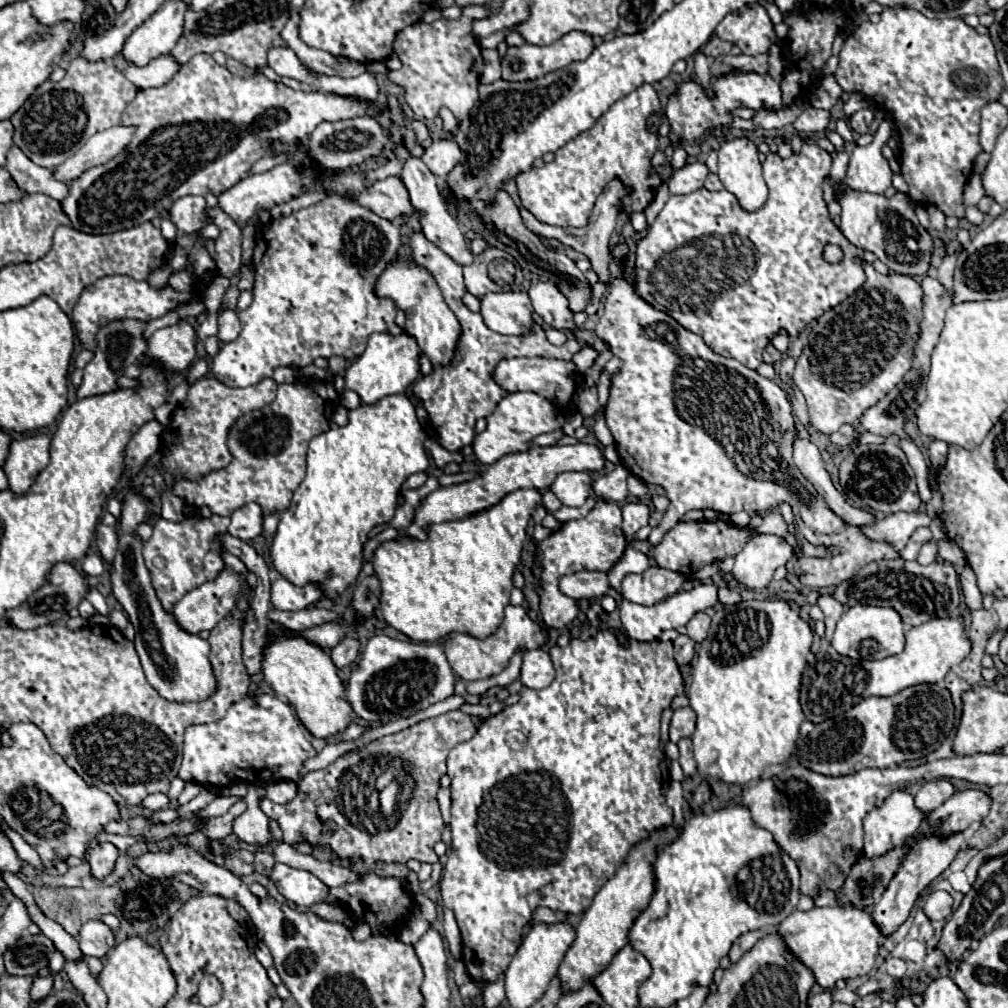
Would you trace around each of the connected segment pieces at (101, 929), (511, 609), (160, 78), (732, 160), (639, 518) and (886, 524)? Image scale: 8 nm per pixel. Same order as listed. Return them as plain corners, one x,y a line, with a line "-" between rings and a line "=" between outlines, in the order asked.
90,920
82,926
78,942
80,942
80,950
84,956
104,958
108,950
114,946
114,934
106,924
98,920
=
506,606
504,612
506,612
506,616
504,616
504,622
500,624
500,628
492,636
488,636
484,640
472,638
468,634
458,634
458,632
452,632
452,634
446,636
444,652
446,652
448,664
452,666
452,670
462,680
470,682
470,680
484,680
484,678
496,676
508,666
512,654
520,646
524,646
528,650
542,646
542,628
528,618
528,614
526,614
526,610
522,606
=
120,56
114,58
116,68
122,70
122,74
140,90
144,88
158,88
164,86
176,72
178,72
178,64
174,62
172,56
160,56
156,60
152,60
148,66
132,66
128,62
124,62
=
732,138
718,150
718,178
728,192
738,198
738,204
746,212
754,212
766,204
768,188
762,178
762,166
758,160
758,148
748,138
=
632,502
632,504
624,504
622,506
622,516
624,516
624,534
634,534
638,532
642,526
648,524
650,518
650,508
646,504
640,502
=
896,512
896,514
888,514
884,518
878,518
874,526
868,526
862,530
862,534
866,534
866,538
874,540
874,542
890,542
890,546
894,546
894,550
902,550
910,538
910,534
920,528
920,526
928,526
930,524
930,516
922,514
922,512

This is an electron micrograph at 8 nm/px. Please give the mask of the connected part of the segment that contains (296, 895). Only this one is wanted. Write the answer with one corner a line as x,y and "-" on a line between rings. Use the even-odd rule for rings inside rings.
276,864
270,880
274,880
278,892
286,900
294,902
300,908
308,908
316,902
324,902
328,896
328,888
324,886
322,880
318,880
310,872
302,872
286,864

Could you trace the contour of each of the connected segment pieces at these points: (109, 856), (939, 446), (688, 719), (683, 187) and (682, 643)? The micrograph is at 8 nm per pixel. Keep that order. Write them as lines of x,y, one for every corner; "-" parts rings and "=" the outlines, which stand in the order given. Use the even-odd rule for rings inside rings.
98,844
96,848
92,848
92,852
88,856
88,864
90,864
90,872
94,878
104,880
108,874
114,872
116,852
118,850
112,844
=
934,440
928,448
928,456
930,456
930,462
932,462
934,470
942,468
946,464
946,458
948,458
948,444
940,442
940,440
=
690,706
674,710
672,722
670,722
670,742
676,744
680,738
692,736
694,728
696,728
696,714
=
702,162
686,164
680,168
668,182
670,194
690,194
704,186
704,180
708,176
708,168
=
678,636
674,640
674,660
678,666
690,664
690,660
694,658
694,646
696,646
696,642
690,640
688,636

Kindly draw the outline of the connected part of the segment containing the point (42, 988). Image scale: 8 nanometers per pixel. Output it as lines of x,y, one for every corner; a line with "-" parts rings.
34,976
34,984
32,984
32,992
30,992
32,1002
40,1002
42,998
46,998
50,994
50,990
52,990
52,976
46,976
46,978

